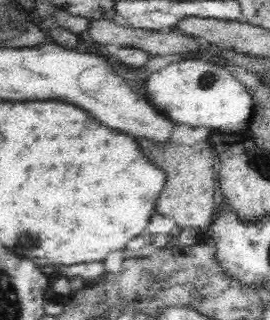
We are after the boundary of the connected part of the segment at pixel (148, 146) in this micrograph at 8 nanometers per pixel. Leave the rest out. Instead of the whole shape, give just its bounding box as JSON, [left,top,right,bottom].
[139,140,215,232]

